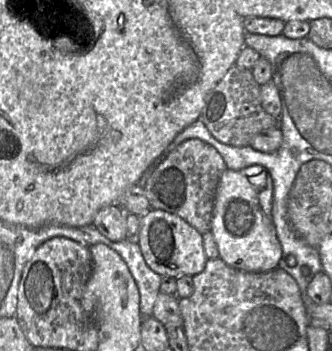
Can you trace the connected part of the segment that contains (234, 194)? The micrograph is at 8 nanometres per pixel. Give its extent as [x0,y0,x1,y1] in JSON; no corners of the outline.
[211,166,282,272]

